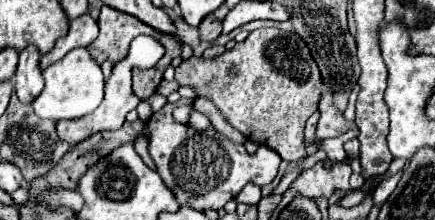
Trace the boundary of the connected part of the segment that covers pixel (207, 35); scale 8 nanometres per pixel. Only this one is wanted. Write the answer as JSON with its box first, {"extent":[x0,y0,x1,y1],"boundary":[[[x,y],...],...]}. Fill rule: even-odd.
{"extent":[198,16,222,42],"boundary":[[[206,16],[206,18],[200,22],[198,32],[200,32],[200,38],[202,38],[202,40],[214,42],[214,40],[220,36],[220,32],[222,32],[222,22],[216,20],[214,16]]]}

